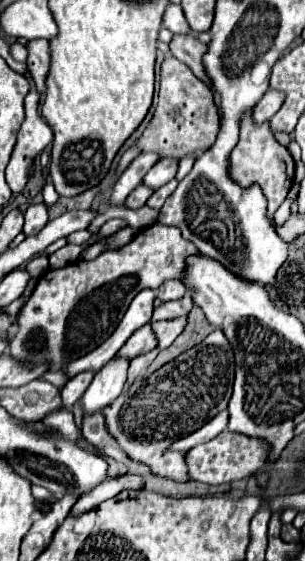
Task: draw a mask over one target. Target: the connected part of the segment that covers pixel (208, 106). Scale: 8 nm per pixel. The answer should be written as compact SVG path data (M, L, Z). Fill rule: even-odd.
M168 55L160 67L160 91L154 117L144 129L142 137L134 143L142 153L158 153L160 157L182 159L186 155L206 151L218 133L218 111L212 99L212 91L204 81L200 81L186 65Z

